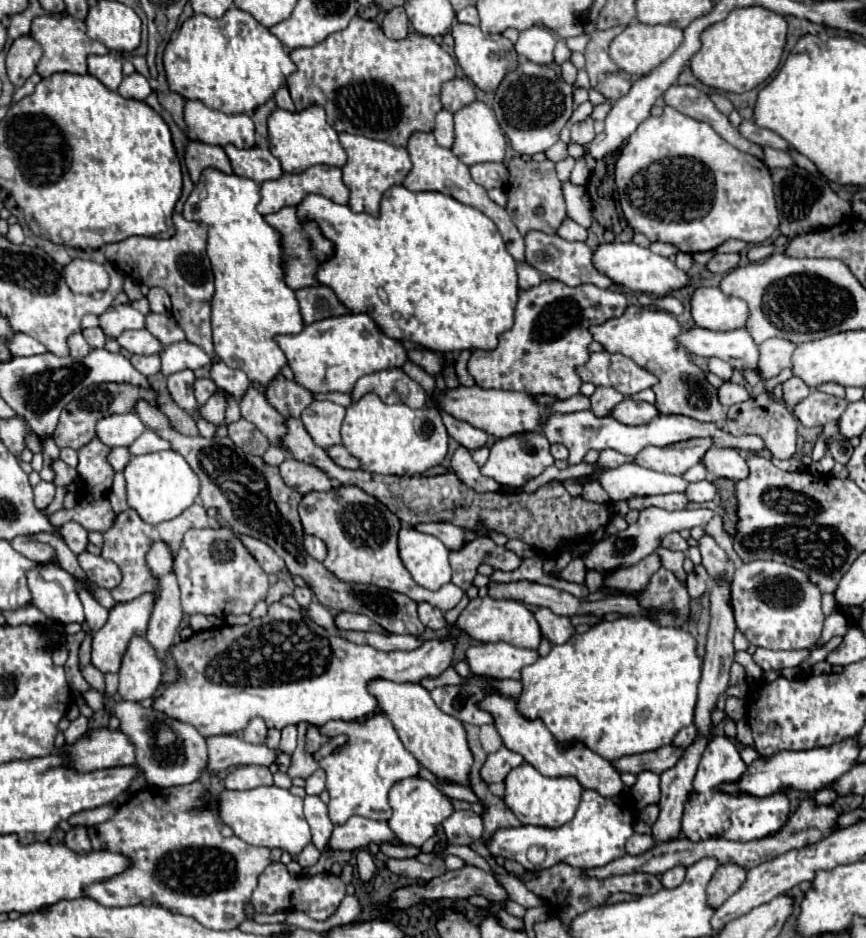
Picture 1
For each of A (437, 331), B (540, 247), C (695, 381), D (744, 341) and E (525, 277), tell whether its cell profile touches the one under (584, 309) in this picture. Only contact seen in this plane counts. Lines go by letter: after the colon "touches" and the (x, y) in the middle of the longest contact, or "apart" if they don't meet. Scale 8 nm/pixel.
A: touches (504, 331)
B: touches (576, 285)
C: touches (605, 321)
D: apart
E: touches (531, 287)

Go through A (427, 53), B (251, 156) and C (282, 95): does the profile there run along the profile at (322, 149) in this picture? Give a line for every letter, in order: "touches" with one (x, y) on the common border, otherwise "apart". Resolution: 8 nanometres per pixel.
A: touches (324, 112)
B: touches (277, 159)
C: touches (286, 109)

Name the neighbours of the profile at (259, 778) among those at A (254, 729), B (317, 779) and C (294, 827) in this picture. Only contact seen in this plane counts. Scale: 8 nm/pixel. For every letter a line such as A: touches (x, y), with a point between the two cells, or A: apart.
A: apart
B: apart
C: touches (247, 789)

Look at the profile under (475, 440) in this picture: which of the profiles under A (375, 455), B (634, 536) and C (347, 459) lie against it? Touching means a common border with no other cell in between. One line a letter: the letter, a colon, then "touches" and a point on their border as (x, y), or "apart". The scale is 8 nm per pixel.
A: touches (443, 424)
B: apart
C: apart

